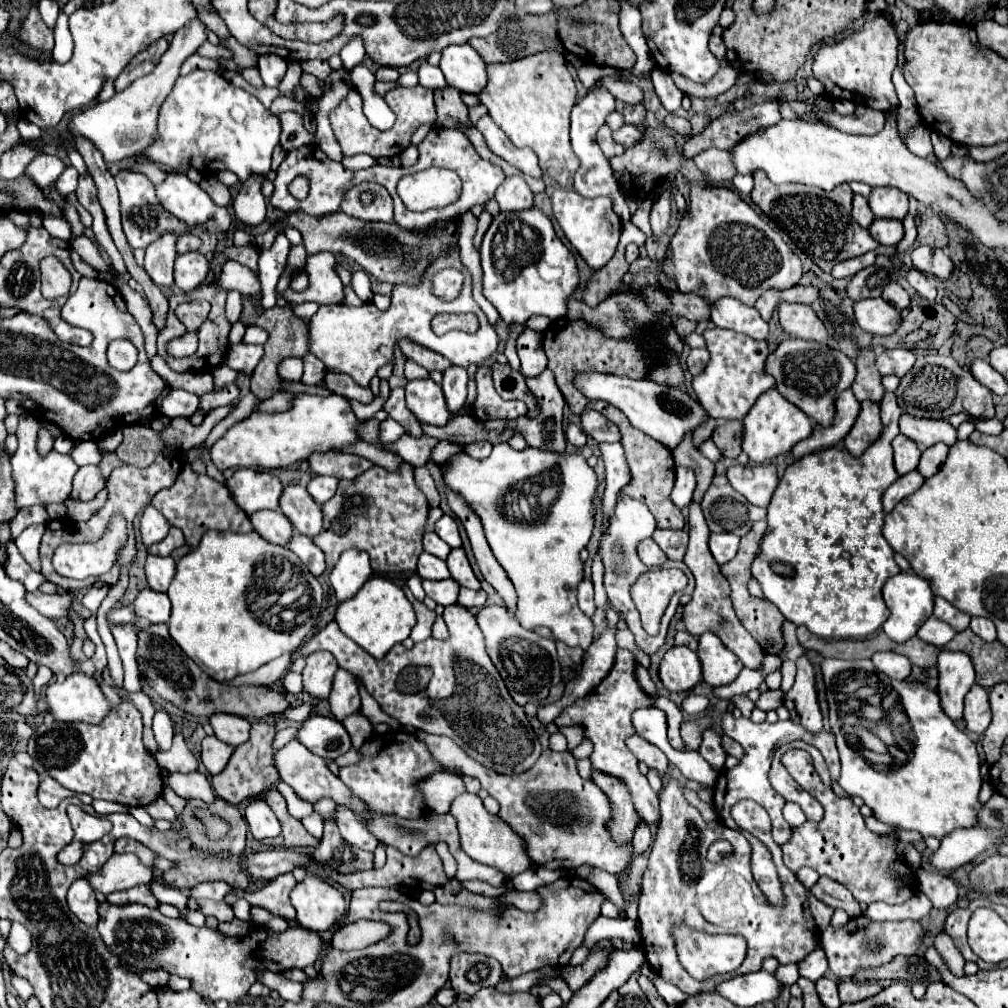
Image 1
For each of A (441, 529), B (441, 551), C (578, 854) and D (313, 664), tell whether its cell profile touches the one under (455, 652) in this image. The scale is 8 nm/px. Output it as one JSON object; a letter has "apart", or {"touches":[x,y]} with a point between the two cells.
{"A":"apart","B":"apart","C":{"touches":[475,758]},"D":{"touches":[328,652]}}

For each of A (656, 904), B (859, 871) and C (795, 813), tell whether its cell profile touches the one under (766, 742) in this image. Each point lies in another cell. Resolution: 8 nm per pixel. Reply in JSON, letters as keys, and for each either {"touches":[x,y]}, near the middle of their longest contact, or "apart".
{"A":{"touches":[762,808]},"B":{"touches":[789,838]},"C":{"touches":[784,817]}}

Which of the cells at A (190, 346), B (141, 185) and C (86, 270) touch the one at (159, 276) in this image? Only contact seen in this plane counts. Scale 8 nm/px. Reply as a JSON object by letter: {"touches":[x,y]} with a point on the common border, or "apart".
{"A":"apart","B":{"touches":[159,236]},"C":"apart"}

